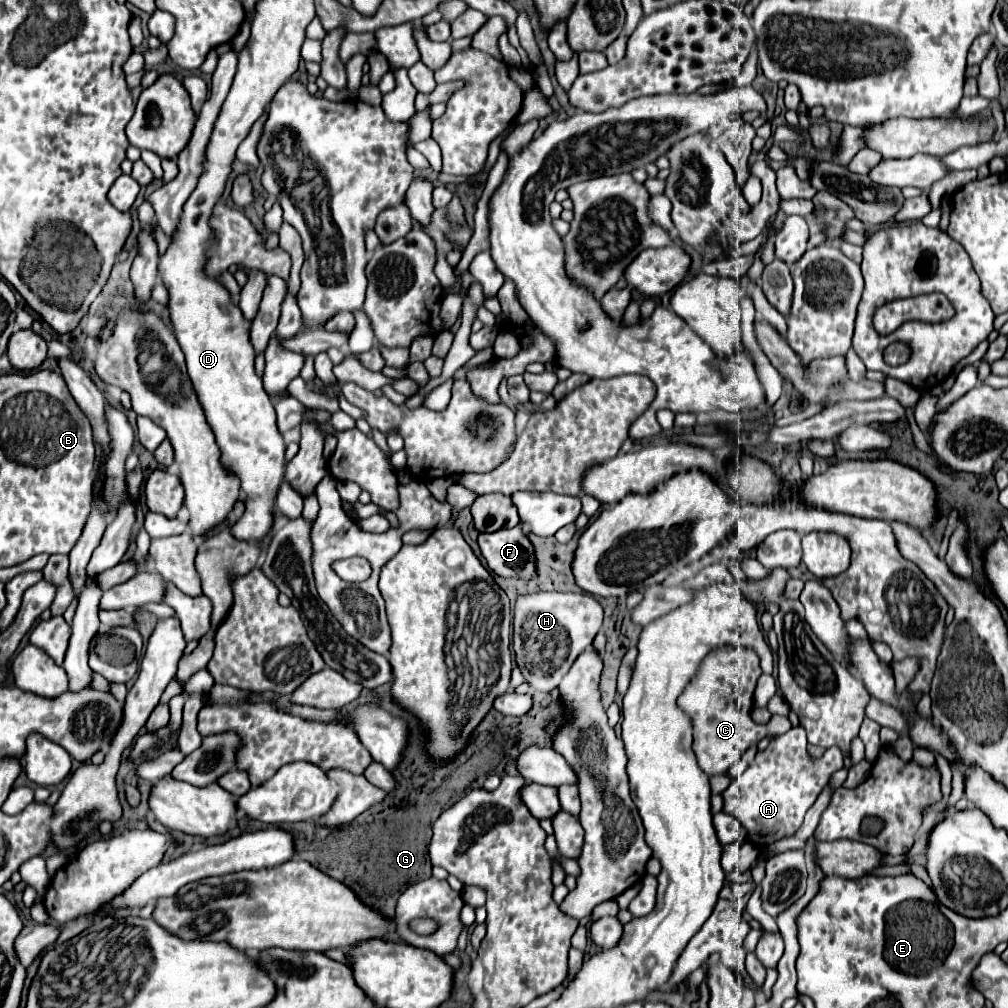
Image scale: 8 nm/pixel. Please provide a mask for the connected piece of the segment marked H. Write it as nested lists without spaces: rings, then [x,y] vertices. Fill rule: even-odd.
[[[532,593],[518,597],[512,647],[524,681],[544,693],[556,689],[576,657],[592,645],[596,633],[602,629],[602,617],[600,603],[586,593]]]

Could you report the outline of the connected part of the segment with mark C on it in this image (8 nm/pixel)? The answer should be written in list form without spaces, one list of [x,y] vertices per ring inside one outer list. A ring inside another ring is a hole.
[[[720,647],[702,661],[694,683],[690,683],[680,695],[678,705],[692,719],[692,747],[704,773],[714,775],[718,771],[728,771],[752,743],[758,743],[766,735],[782,735],[790,731],[792,725],[786,715],[772,715],[766,725],[758,725],[752,721],[750,711],[754,706],[753,695],[760,673],[760,659],[758,655],[754,655],[754,651]]]

